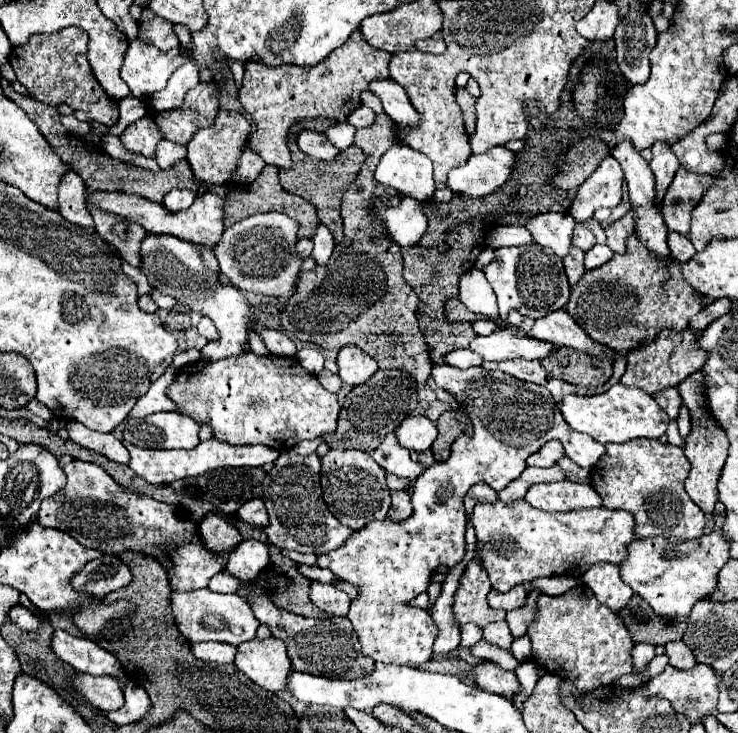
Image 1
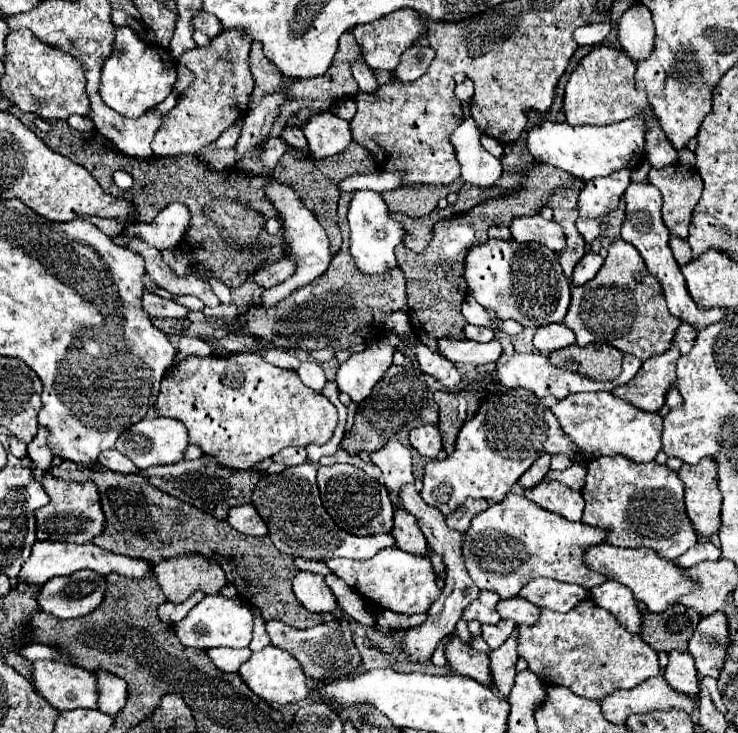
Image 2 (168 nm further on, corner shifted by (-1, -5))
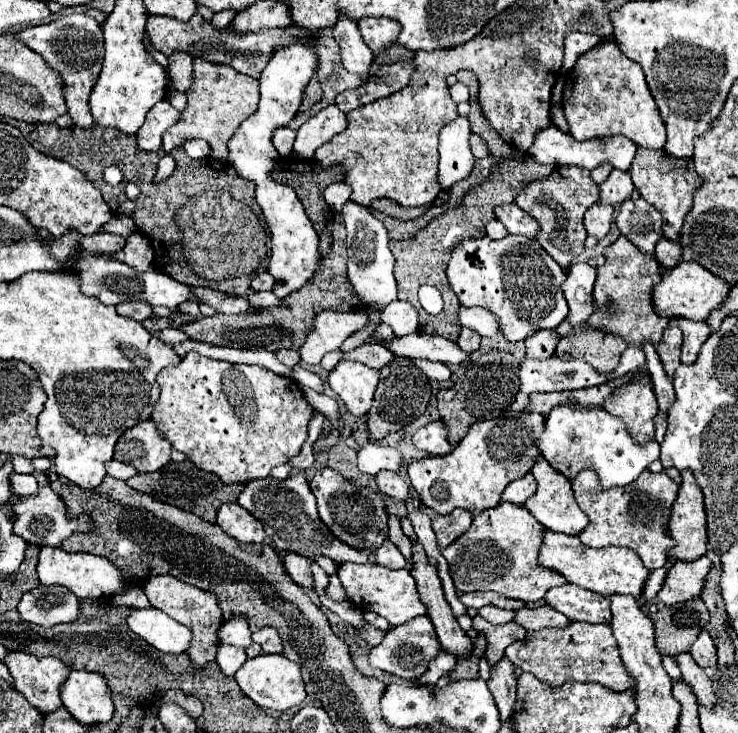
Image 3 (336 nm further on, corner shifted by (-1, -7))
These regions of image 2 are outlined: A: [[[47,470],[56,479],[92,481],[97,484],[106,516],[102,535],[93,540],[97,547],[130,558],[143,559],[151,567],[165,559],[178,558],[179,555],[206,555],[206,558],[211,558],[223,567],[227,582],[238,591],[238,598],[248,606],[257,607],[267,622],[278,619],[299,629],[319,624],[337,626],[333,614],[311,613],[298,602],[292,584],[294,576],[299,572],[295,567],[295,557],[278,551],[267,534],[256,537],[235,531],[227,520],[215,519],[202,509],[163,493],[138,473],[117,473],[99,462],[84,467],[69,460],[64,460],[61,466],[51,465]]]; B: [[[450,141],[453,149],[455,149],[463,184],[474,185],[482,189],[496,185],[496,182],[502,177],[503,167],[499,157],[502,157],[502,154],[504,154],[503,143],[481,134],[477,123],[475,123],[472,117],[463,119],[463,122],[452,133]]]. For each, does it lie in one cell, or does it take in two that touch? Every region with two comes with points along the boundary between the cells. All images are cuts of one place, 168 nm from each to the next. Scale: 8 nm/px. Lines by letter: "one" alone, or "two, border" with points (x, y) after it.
A: one
B: two, border (481, 134), (481, 144), (498, 158)

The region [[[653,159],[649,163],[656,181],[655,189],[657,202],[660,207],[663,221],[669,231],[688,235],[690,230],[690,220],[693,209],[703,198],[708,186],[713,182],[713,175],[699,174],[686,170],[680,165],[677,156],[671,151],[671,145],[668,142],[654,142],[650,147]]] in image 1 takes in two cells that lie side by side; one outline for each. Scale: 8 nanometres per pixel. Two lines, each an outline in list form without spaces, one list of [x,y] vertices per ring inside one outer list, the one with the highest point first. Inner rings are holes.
[[[654,142],[650,149],[653,159],[651,159],[649,166],[654,174],[657,202],[660,204],[662,196],[665,196],[667,188],[677,173],[680,162],[675,153],[671,151],[671,145],[668,142]]]
[[[682,165],[679,166],[659,204],[663,221],[669,231],[688,235],[693,209],[713,180],[713,175],[690,172]]]

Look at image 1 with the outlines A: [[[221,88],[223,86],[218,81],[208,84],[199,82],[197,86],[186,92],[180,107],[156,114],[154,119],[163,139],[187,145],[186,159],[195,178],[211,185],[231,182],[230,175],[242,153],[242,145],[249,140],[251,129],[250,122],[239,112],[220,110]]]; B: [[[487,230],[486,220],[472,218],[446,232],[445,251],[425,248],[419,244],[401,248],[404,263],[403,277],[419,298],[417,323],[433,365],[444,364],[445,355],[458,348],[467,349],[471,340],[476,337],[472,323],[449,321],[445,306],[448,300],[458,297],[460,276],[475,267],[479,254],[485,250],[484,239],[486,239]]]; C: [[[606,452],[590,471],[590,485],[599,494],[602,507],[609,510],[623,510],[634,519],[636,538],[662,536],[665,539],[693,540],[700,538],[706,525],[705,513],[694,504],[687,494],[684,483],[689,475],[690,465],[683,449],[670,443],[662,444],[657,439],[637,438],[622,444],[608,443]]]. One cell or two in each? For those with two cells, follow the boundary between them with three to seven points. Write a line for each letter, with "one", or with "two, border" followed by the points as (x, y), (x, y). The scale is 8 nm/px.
A: two, border (220, 110), (215, 116), (213, 123), (200, 129), (192, 137), (188, 145)
B: one
C: one

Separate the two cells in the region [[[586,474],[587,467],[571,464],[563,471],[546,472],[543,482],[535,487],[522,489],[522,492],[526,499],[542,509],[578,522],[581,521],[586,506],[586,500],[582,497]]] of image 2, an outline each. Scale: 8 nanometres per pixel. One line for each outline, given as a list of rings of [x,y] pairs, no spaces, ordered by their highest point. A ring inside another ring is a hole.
[[[571,464],[563,471],[551,470],[546,472],[544,481],[557,480],[558,483],[566,485],[574,491],[582,492],[583,484],[586,484],[587,467]]]
[[[557,480],[543,481],[535,487],[522,489],[522,492],[526,499],[542,509],[554,511],[574,522],[582,519],[586,506],[582,492],[574,491]]]

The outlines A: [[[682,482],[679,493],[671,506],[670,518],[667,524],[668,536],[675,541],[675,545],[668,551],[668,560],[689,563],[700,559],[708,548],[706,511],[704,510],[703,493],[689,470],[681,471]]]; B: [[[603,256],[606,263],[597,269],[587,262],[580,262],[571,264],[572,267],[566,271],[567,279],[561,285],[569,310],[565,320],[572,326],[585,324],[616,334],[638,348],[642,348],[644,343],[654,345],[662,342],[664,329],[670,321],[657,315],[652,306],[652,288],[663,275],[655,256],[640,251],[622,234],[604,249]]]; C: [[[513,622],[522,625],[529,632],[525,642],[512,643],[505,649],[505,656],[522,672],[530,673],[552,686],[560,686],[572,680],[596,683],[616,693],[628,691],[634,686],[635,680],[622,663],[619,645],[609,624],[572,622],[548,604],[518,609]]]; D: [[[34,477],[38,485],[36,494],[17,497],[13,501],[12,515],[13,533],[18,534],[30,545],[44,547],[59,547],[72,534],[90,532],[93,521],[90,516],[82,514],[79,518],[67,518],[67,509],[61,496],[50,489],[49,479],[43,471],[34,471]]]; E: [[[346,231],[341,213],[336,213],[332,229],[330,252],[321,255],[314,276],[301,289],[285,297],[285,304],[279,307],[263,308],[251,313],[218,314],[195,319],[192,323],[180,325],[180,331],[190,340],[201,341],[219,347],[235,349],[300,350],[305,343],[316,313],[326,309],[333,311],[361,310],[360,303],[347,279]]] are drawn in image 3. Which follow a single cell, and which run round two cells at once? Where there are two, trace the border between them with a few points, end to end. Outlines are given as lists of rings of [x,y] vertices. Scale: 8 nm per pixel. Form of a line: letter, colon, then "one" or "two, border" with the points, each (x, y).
A: one
B: two, border (597, 269), (592, 289), (595, 309), (584, 321), (585, 323)
C: two, border (573, 622), (562, 627), (547, 626), (538, 630), (528, 631)
D: one
E: one

